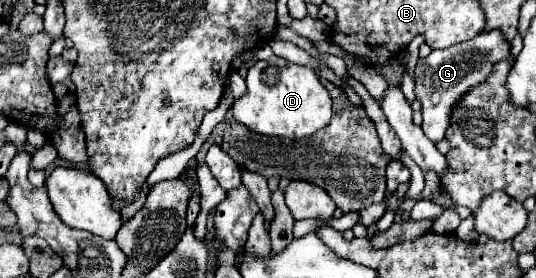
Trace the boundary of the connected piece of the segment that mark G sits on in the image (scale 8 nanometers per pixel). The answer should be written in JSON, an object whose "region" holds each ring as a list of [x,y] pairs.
{"region":[[[484,31],[476,39],[468,43],[460,43],[456,47],[444,51],[432,51],[424,61],[418,61],[416,67],[416,99],[422,101],[422,131],[430,141],[444,139],[446,129],[450,127],[450,115],[456,103],[476,85],[484,83],[490,75],[494,63],[508,59],[510,43],[500,31]]]}

